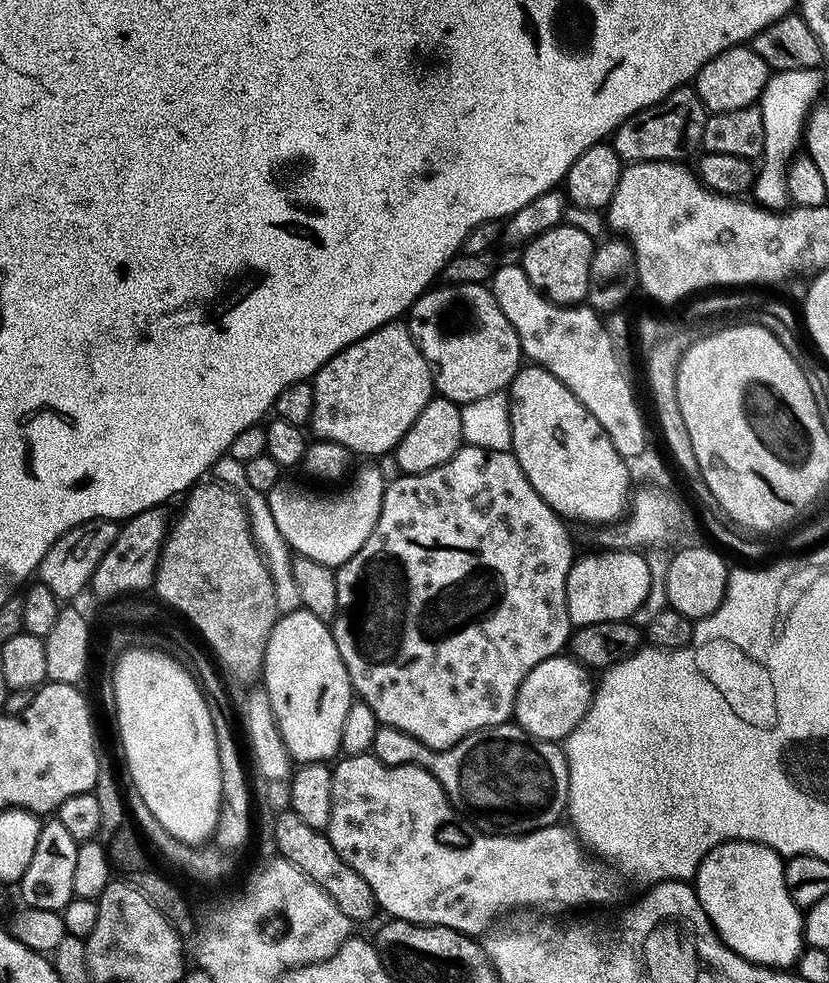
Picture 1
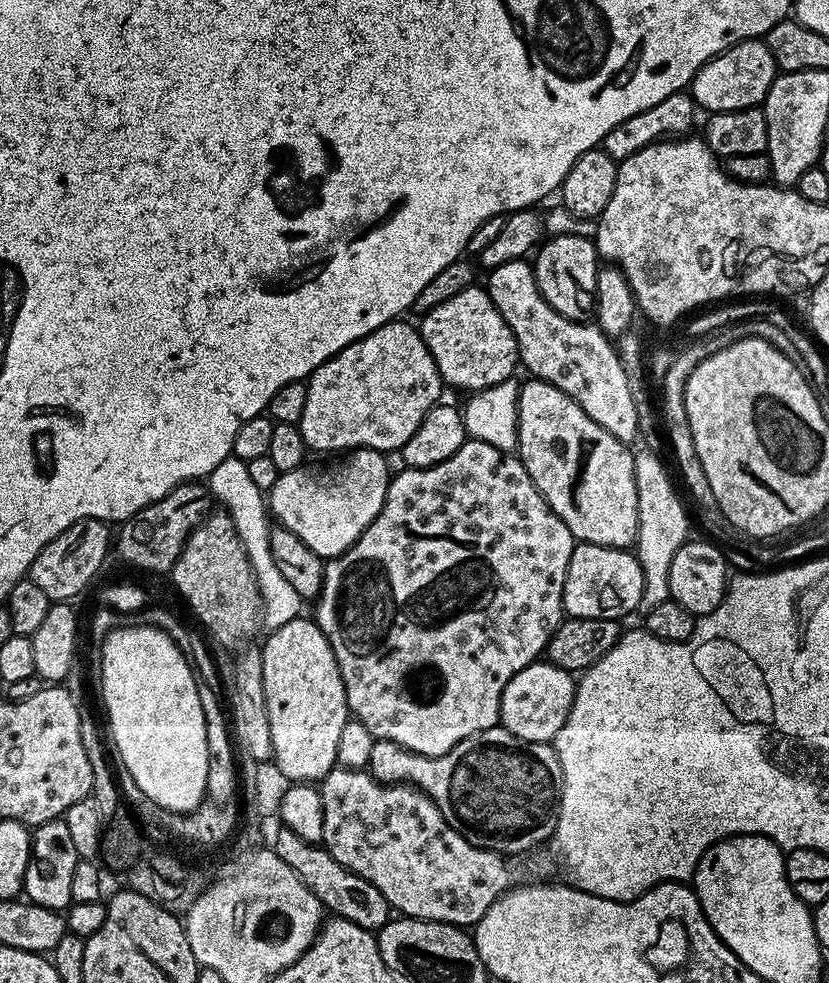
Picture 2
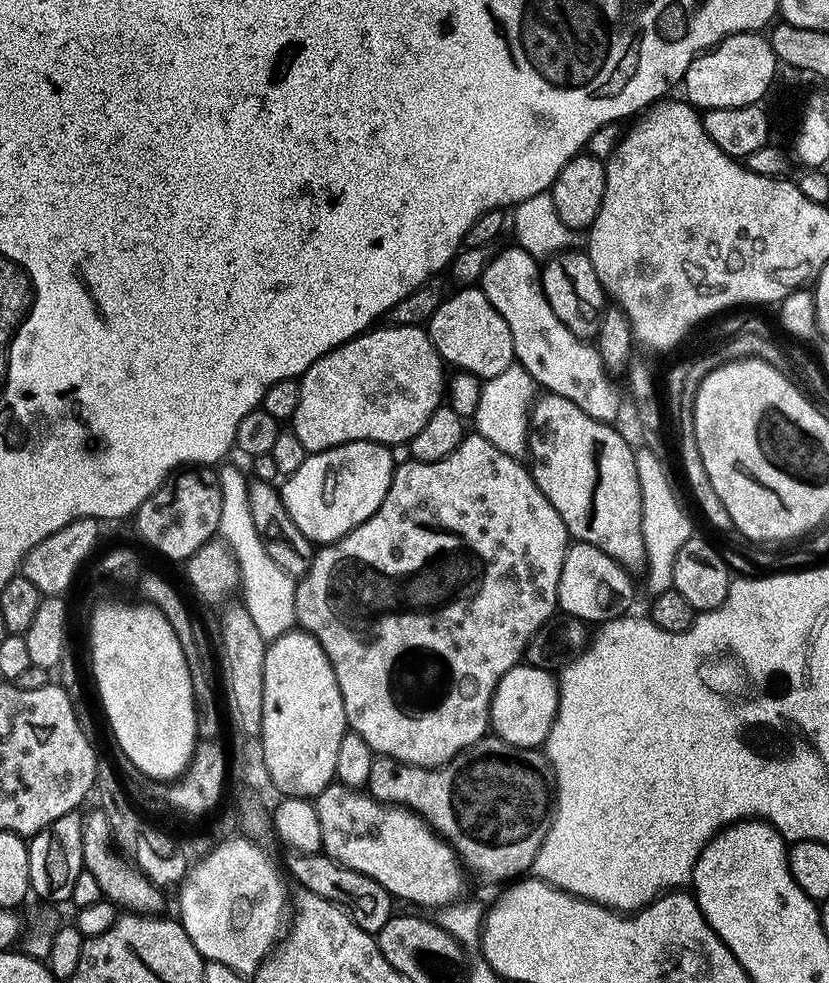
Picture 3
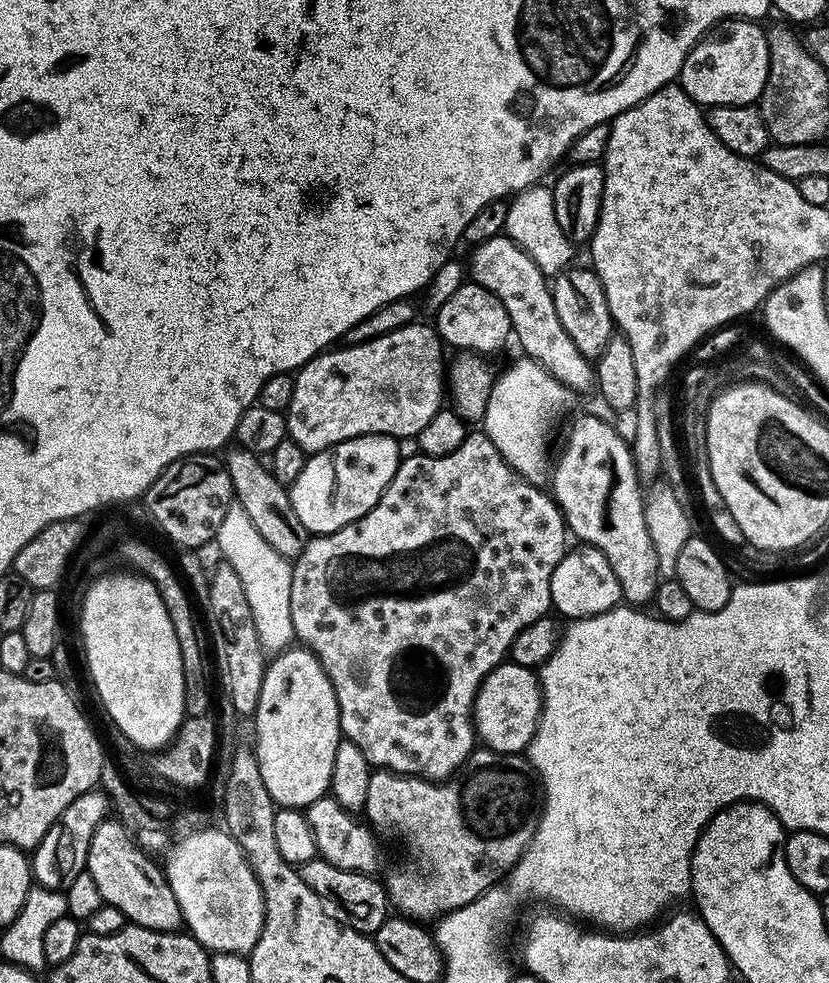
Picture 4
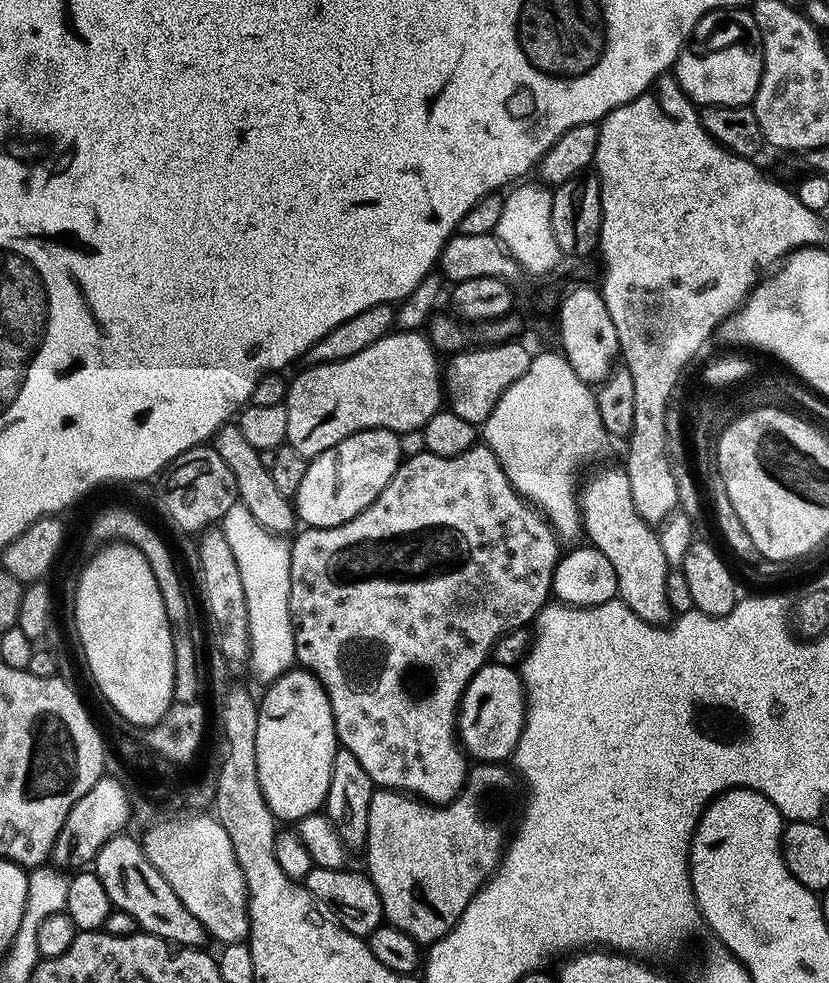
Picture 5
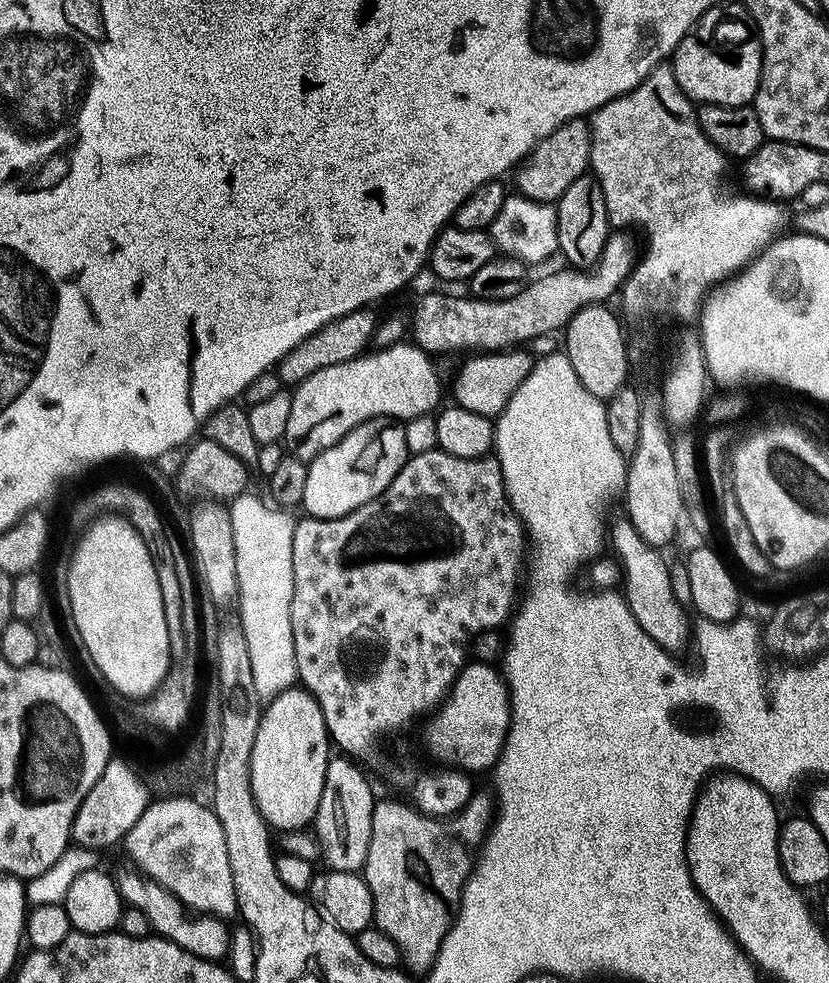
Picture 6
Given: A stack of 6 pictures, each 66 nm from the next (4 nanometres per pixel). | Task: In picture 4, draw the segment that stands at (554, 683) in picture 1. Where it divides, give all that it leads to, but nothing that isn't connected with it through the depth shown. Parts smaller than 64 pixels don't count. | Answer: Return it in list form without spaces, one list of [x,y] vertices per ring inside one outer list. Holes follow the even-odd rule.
[[[511,662],[499,664],[484,682],[472,704],[472,723],[483,747],[491,752],[520,754],[527,749],[540,724],[540,682],[537,673]]]

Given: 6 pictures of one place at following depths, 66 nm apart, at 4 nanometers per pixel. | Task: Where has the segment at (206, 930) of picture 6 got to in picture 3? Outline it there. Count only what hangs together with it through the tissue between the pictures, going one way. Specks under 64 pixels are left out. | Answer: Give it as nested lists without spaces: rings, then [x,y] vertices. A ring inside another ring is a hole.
[[[104,811],[94,812],[83,817],[82,826],[82,858],[84,859],[83,871],[94,874],[101,893],[113,904],[132,914],[146,916],[160,916],[164,908],[165,889],[155,884],[150,877],[131,863],[129,865],[119,856],[114,847],[110,822]]]

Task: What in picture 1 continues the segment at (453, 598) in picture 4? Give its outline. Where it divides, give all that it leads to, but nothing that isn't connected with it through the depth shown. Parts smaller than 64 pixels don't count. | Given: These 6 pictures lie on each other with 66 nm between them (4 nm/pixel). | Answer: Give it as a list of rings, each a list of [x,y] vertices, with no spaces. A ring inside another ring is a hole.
[[[462,446],[445,464],[434,470],[419,472],[416,476],[400,474],[397,477],[384,489],[378,522],[362,550],[335,569],[336,612],[330,627],[338,654],[348,671],[352,691],[374,712],[377,721],[385,728],[397,728],[418,742],[439,750],[454,746],[462,738],[483,728],[509,723],[514,716],[516,689],[520,688],[526,674],[530,674],[538,662],[565,651],[574,631],[566,606],[566,578],[574,559],[572,536],[568,533],[569,525],[537,494],[534,486],[530,486],[511,451],[492,452],[489,448]]]

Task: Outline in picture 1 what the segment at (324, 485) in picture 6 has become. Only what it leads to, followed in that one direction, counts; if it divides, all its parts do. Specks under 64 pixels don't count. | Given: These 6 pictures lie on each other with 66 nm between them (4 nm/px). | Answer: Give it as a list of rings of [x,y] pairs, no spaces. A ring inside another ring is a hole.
[[[364,468],[341,492],[333,496],[319,496],[304,488],[279,482],[266,495],[270,514],[274,514],[274,526],[278,526],[280,539],[293,549],[295,555],[305,556],[333,570],[340,567],[370,538],[382,510],[382,498],[386,479],[376,468]]]

